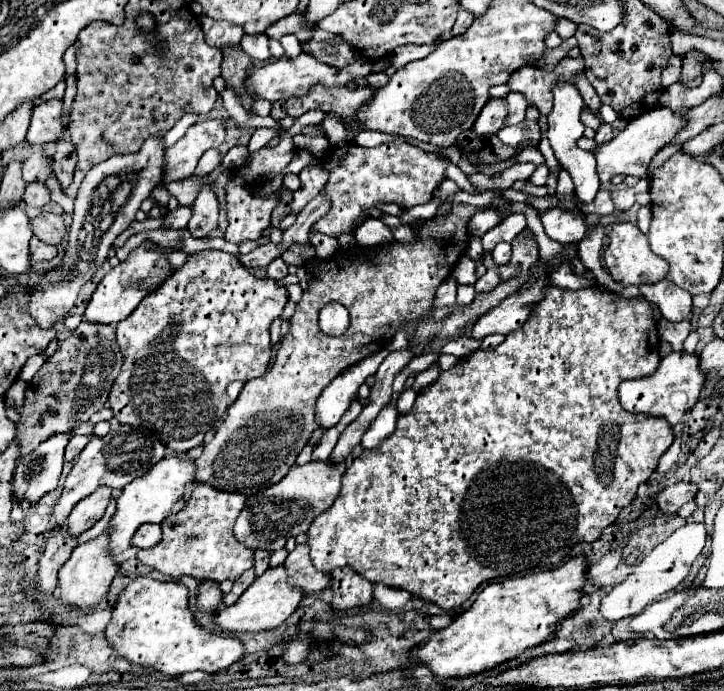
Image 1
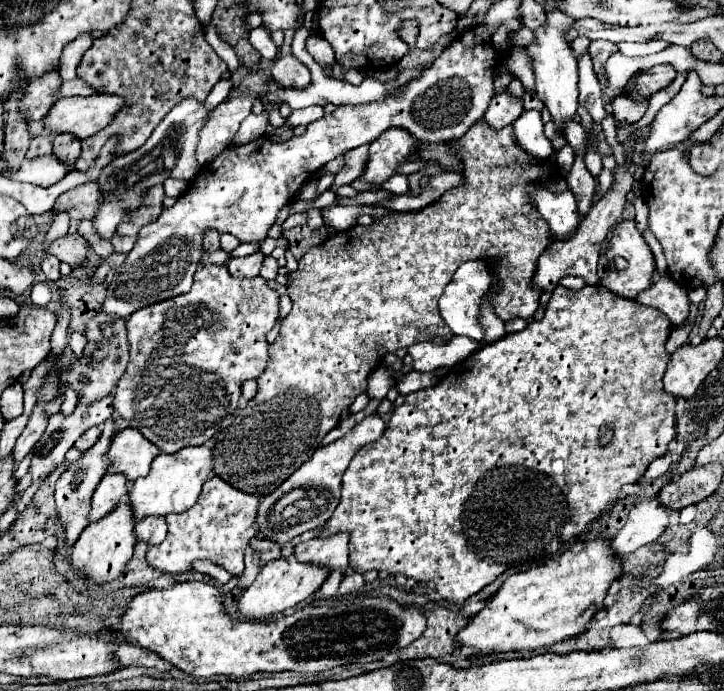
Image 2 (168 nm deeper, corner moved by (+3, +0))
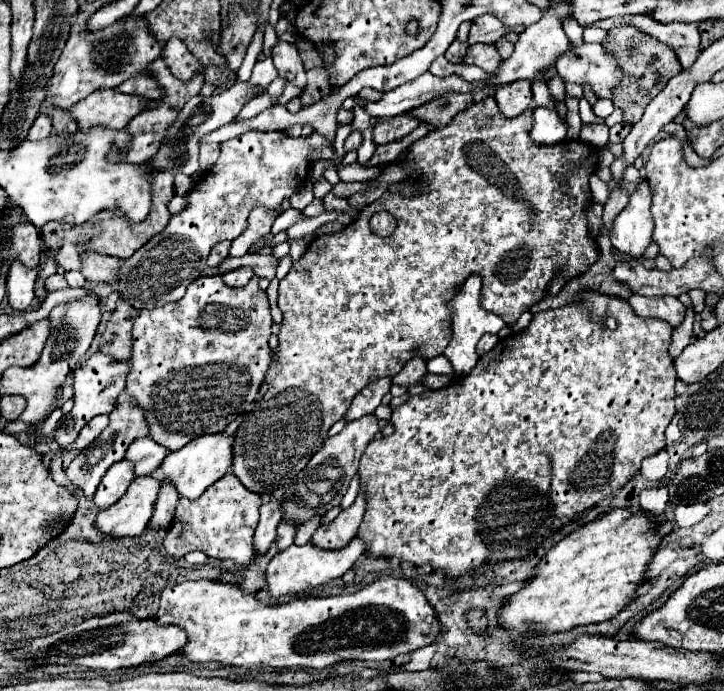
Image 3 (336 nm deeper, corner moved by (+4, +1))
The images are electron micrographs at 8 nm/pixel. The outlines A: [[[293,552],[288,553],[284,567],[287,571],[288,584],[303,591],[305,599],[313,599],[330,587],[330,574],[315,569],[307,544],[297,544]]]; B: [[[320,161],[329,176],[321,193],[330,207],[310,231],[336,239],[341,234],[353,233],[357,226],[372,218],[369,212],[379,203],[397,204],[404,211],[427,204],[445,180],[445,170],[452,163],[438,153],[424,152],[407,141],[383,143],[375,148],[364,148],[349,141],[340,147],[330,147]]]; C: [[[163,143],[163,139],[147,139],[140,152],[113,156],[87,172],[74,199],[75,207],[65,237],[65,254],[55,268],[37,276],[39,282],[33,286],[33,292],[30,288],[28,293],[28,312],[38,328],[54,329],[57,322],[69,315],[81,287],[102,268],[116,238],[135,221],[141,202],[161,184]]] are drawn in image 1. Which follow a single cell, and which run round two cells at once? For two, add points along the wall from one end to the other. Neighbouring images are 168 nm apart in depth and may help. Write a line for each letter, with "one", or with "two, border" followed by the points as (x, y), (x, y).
A: one
B: one
C: one

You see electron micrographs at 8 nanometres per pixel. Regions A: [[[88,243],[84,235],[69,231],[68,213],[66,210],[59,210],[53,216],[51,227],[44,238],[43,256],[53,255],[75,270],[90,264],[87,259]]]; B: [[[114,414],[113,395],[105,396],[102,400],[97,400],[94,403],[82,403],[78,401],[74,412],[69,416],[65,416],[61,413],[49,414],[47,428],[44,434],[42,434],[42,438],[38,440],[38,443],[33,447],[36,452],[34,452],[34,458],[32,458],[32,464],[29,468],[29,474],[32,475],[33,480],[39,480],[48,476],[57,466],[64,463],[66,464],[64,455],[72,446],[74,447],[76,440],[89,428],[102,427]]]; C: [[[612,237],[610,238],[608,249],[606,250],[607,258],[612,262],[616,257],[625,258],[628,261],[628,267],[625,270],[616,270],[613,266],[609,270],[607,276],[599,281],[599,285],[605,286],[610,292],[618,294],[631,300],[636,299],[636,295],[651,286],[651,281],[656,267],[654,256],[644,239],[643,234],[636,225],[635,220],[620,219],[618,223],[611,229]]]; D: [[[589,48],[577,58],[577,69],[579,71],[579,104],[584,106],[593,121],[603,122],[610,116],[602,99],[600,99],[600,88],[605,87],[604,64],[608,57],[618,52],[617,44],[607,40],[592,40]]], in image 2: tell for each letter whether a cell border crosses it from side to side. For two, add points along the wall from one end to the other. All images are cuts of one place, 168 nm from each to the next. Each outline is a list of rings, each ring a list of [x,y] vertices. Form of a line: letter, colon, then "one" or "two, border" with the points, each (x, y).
A: two, border (69, 231), (67, 234), (56, 239), (48, 247), (50, 255)
B: one
C: one
D: two, border (588, 50), (593, 72), (600, 87)

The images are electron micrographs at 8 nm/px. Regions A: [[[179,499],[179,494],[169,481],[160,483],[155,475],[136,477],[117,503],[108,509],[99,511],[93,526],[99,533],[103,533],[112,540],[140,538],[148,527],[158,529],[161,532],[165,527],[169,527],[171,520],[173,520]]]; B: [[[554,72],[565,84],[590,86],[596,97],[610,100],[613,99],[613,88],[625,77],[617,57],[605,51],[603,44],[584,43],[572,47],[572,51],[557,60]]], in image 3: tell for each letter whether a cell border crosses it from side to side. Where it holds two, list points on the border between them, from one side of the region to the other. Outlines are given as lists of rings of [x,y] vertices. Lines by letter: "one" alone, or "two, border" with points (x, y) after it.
A: two, border (161, 483), (154, 500), (150, 519), (147, 523), (149, 526)
B: one

